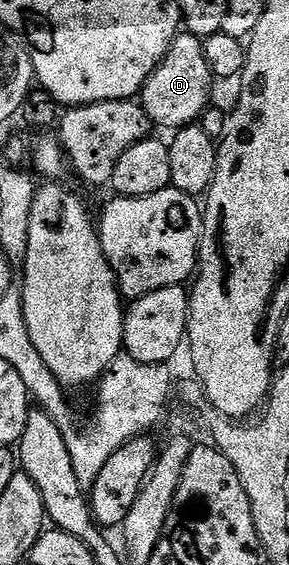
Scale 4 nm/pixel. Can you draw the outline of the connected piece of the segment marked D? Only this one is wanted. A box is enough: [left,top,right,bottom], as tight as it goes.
[142,32,213,132]

